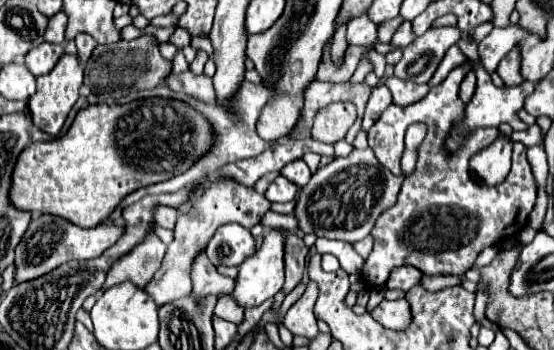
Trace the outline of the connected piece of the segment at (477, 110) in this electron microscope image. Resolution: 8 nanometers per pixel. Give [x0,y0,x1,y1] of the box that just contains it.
[446,64,534,150]

